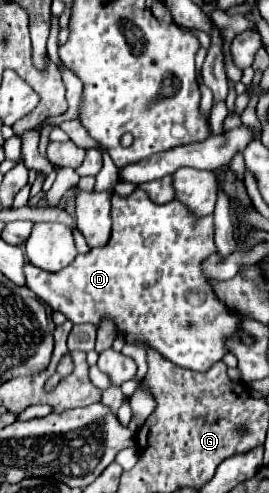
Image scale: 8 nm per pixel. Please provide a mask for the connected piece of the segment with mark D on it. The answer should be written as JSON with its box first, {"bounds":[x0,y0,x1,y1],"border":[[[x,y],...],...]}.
{"bounds":[24,188,242,372],"border":[[[134,188],[134,192],[126,198],[116,192],[112,194],[112,234],[108,244],[92,248],[88,254],[78,254],[68,268],[56,274],[44,272],[32,264],[24,266],[24,274],[28,288],[52,310],[60,310],[74,324],[88,322],[98,328],[102,318],[110,318],[118,336],[124,336],[126,344],[144,344],[176,366],[206,372],[212,364],[222,360],[224,354],[228,354],[226,336],[238,334],[238,316],[242,316],[240,310],[218,300],[214,288],[208,284],[208,276],[202,272],[202,262],[216,252],[212,216],[194,218],[184,204],[178,204],[178,200],[154,204],[144,190]]]}

